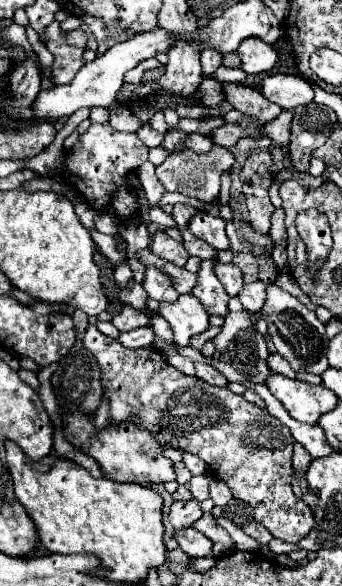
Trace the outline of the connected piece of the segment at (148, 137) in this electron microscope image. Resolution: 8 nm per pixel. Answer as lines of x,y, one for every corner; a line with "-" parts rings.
143,124
139,130
137,130
137,136
139,136
139,140
145,144
145,146
159,146
161,142
163,142
163,134
159,134
159,132
155,132
149,124

